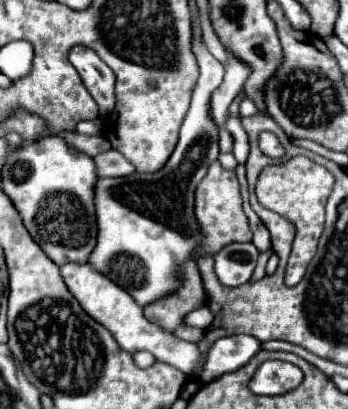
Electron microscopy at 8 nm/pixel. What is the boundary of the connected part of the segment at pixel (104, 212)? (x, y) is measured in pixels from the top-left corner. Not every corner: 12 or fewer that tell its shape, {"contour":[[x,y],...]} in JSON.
{"contour":[[199,39],[179,143],[155,173],[99,179],[89,263],[141,307],[181,287],[203,235],[195,187],[219,157]]}

